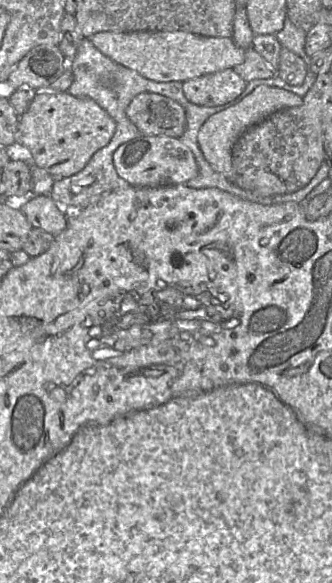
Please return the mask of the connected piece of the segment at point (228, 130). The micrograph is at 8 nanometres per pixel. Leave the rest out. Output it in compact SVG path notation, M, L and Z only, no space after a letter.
M259 85L235 105L211 115L200 127L198 145L205 160L218 173L233 183L232 148L238 138L251 126L261 122L276 111L297 107L303 98L282 88Z

